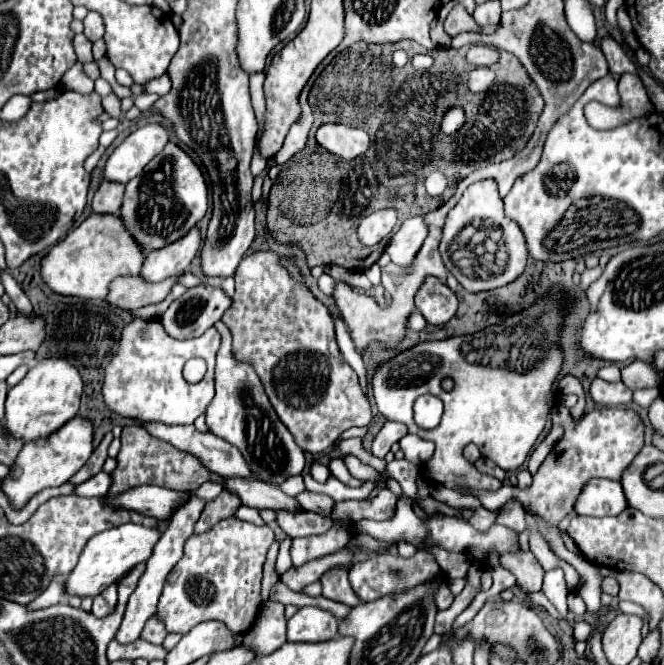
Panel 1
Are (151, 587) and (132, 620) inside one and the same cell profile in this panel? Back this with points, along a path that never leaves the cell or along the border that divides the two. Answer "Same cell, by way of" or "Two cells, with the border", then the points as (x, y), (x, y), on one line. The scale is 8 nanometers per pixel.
Same cell, by way of (133, 620)

